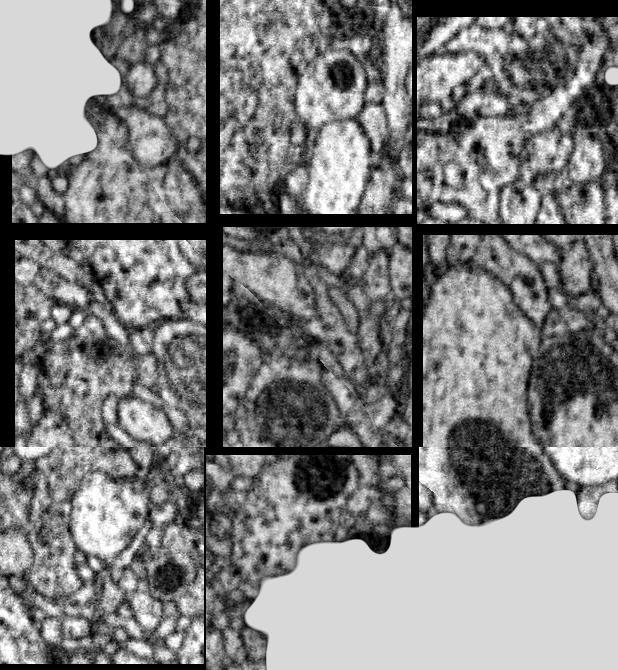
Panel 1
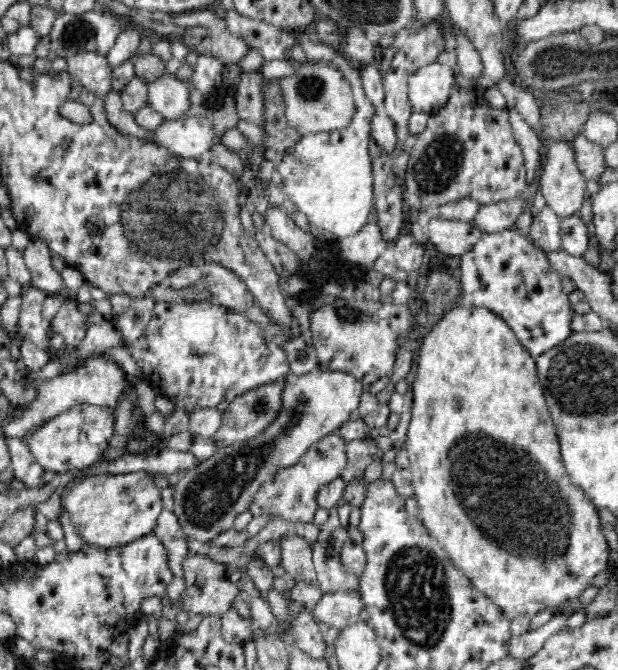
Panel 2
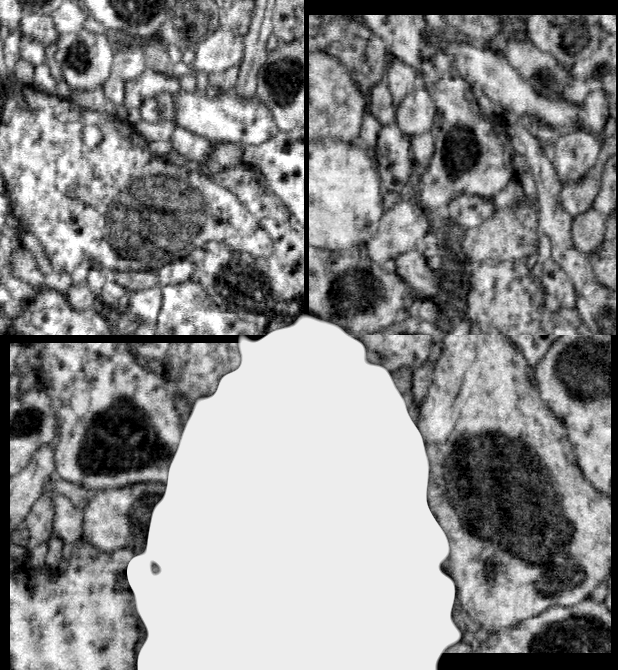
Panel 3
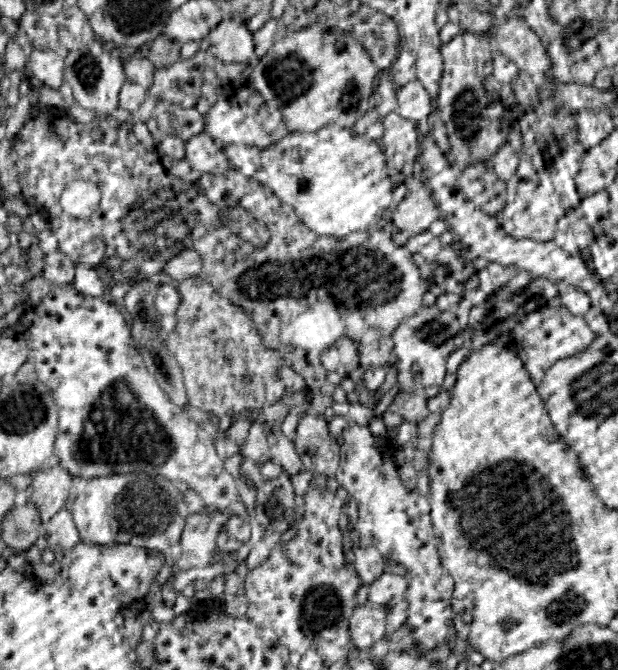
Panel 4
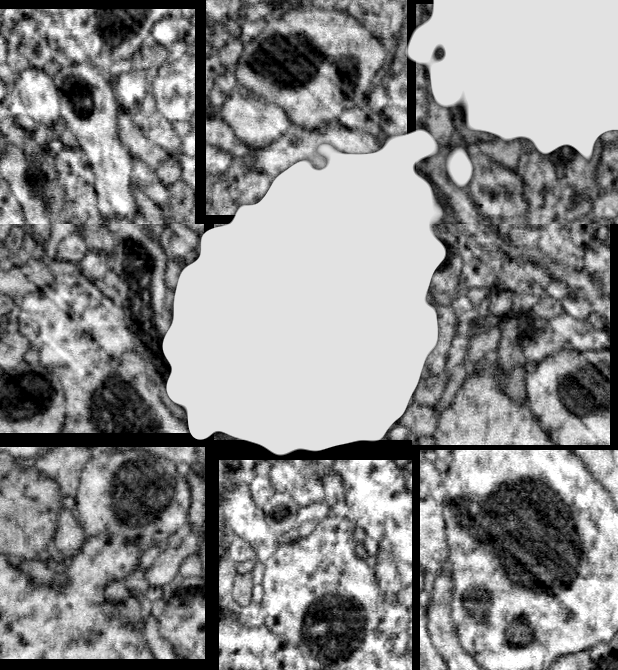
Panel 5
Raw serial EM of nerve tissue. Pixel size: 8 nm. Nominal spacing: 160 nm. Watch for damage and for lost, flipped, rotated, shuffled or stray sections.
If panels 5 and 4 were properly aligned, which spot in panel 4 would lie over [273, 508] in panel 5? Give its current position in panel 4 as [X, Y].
[261, 495]

